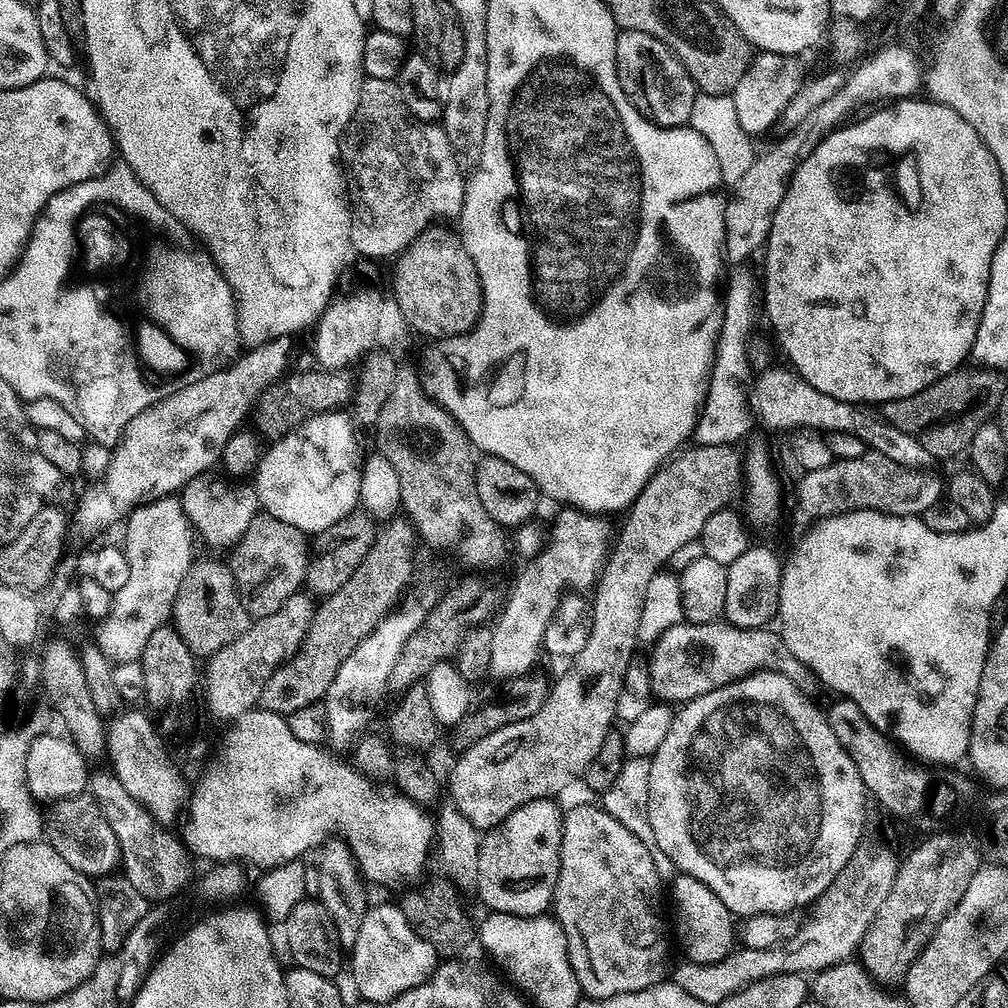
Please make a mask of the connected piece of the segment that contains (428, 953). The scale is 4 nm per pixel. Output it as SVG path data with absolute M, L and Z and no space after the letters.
M380 904L369 907L362 928L358 933L357 941L350 949L352 955L352 976L356 979L356 988L368 1000L373 1000L376 1006L383 1006L388 1000L395 1000L404 992L409 992L412 988L417 988L420 984L425 984L429 976L436 971L438 963L438 953L430 942L423 938L408 925L408 920L404 917L404 912L395 904Z

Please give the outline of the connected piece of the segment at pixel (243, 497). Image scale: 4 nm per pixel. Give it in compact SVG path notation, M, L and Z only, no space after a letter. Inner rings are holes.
M204 473L195 476L185 484L178 501L193 529L214 546L234 545L246 530L248 524L259 511L259 500L251 486L236 486L224 480L216 480L212 474Z

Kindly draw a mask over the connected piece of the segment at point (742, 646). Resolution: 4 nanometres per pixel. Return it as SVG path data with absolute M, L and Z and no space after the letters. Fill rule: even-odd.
M682 620L666 629L650 650L649 687L660 688L659 699L668 704L691 703L692 697L731 687L733 682L762 671L778 673L806 700L814 699L820 691L816 675L795 658L782 635L772 628L738 628L724 620L704 623Z

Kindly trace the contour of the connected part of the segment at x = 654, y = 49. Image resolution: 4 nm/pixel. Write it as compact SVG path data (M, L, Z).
M621 31L615 44L616 77L628 101L659 128L687 125L697 107L698 89L684 64L668 46L650 34Z

